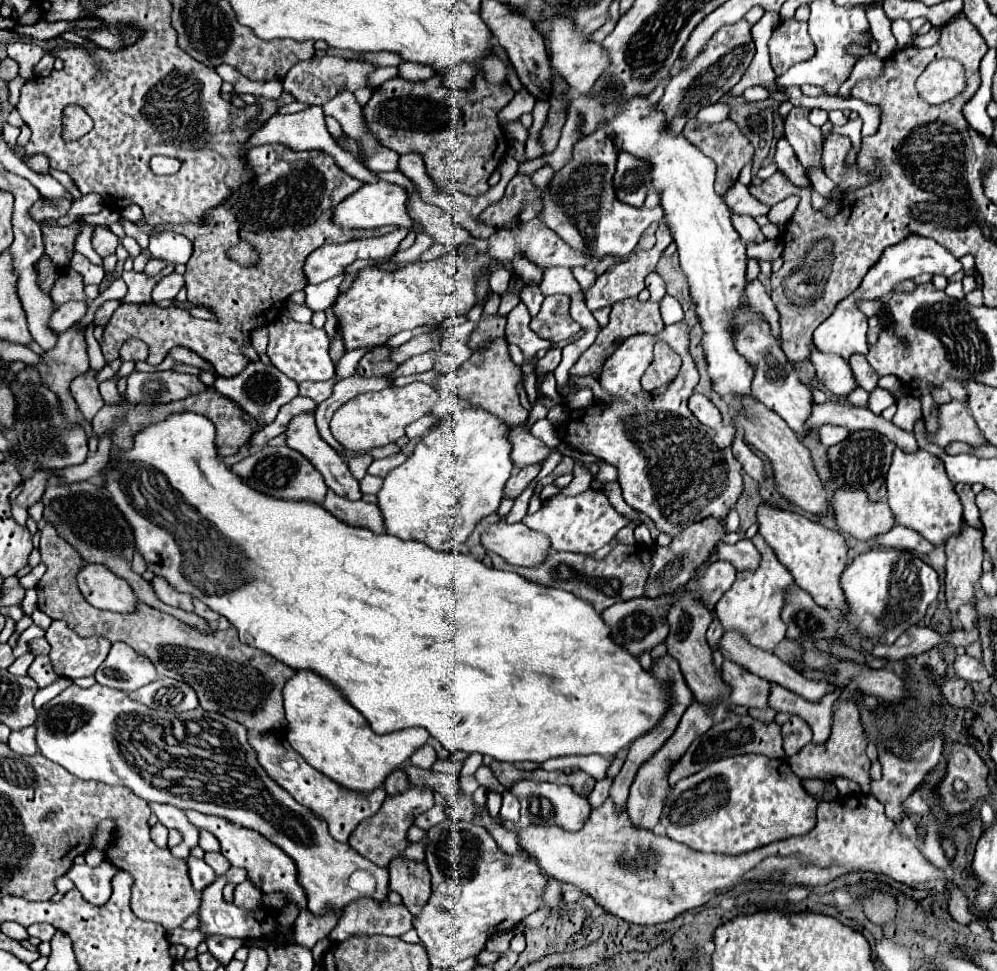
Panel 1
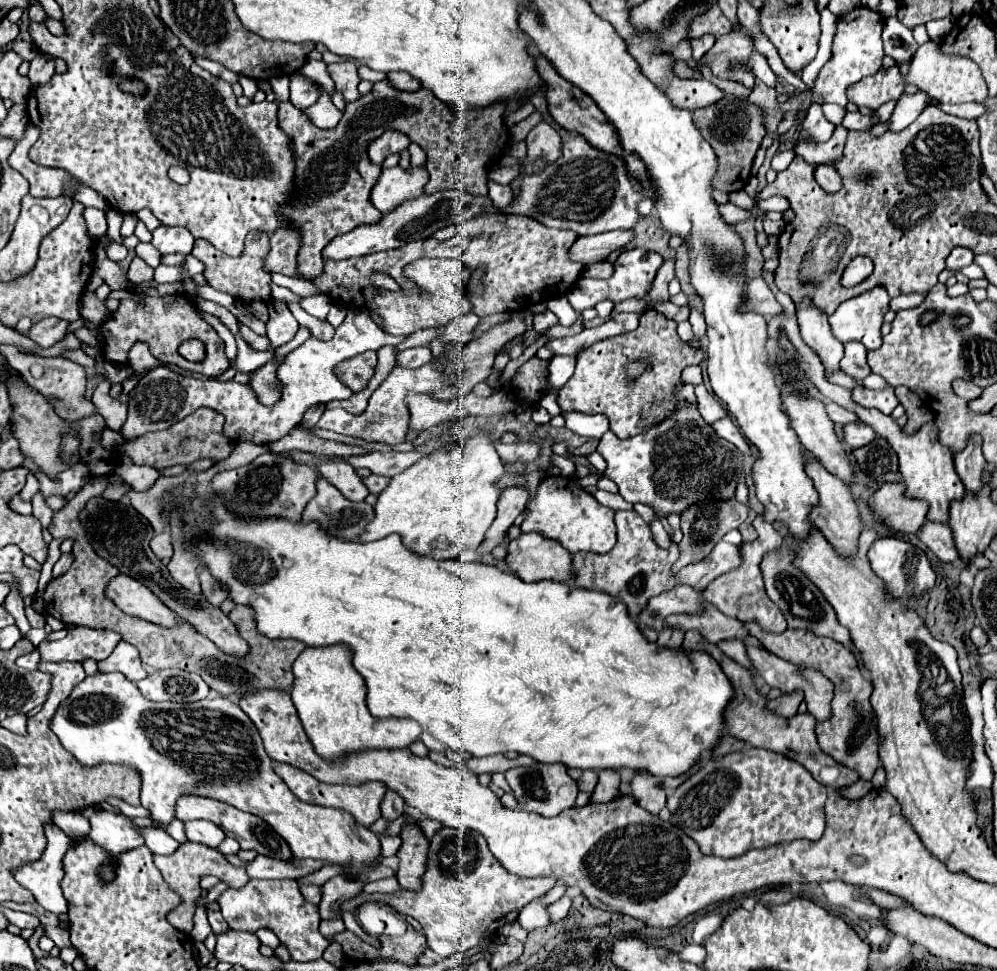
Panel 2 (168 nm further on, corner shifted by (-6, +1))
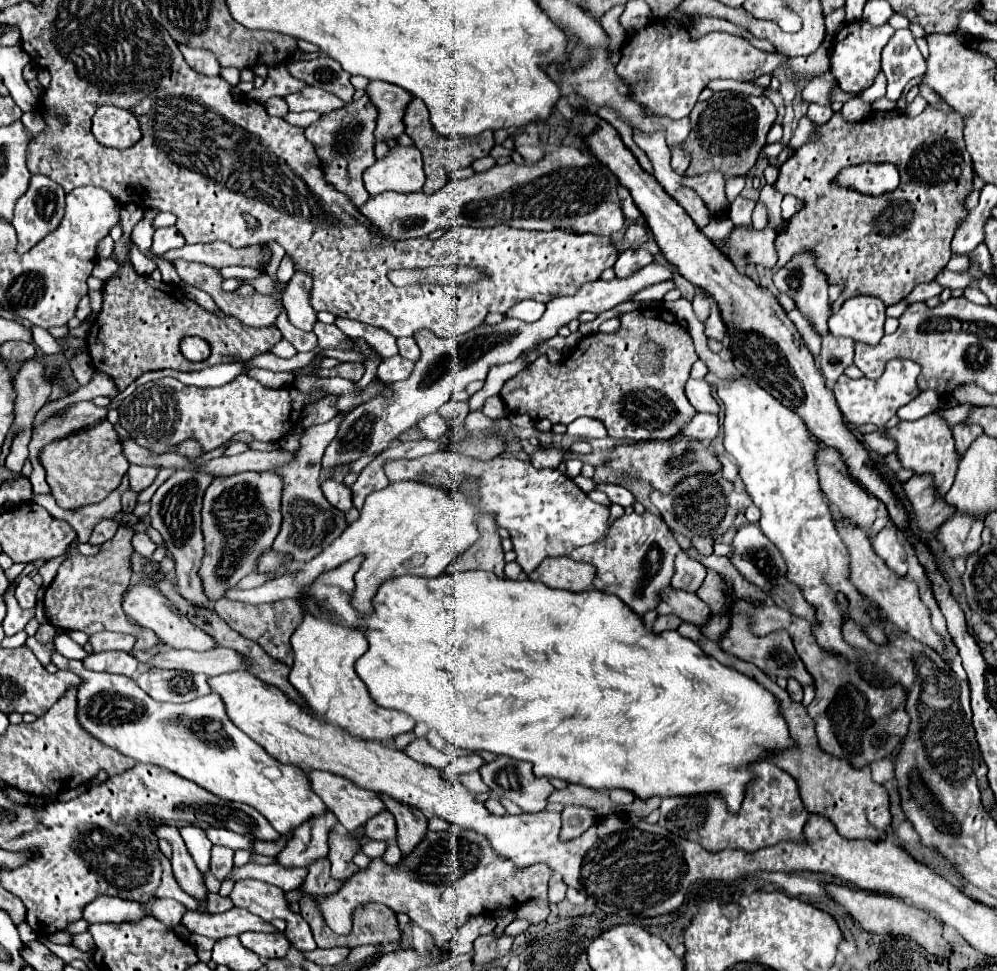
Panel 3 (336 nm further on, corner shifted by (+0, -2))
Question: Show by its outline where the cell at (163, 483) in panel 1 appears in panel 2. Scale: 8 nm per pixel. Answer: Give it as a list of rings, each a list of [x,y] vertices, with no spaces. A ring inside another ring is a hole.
[[[182,484],[182,486],[178,486],[178,488],[176,488],[176,490],[172,490],[172,492],[170,492],[170,494],[168,494],[168,496],[166,496],[166,498],[164,498],[164,506],[166,506],[166,504],[168,504],[168,502],[170,502],[170,500],[172,500],[172,498],[174,498],[174,496],[180,496],[180,498],[178,498],[178,504],[180,504],[180,506],[184,506],[184,512],[188,512],[188,514],[184,514],[184,522],[186,522],[186,528],[188,528],[188,530],[192,530],[192,532],[194,532],[194,534],[196,534],[196,536],[198,536],[198,542],[196,542],[196,548],[194,548],[194,550],[196,550],[196,554],[198,554],[198,556],[200,556],[200,558],[202,558],[202,562],[204,562],[204,564],[206,564],[206,566],[208,566],[208,568],[210,568],[210,572],[212,572],[212,574],[214,574],[214,576],[216,576],[216,578],[220,578],[220,580],[222,580],[222,582],[224,582],[224,586],[226,586],[226,590],[228,590],[228,592],[230,592],[230,598],[232,598],[232,600],[234,600],[234,602],[236,602],[236,604],[248,604],[248,606],[252,606],[252,608],[254,608],[254,610],[256,610],[256,624],[258,624],[258,630],[260,630],[260,632],[262,632],[262,634],[266,634],[266,636],[268,636],[268,638],[296,638],[296,640],[302,640],[302,642],[304,642],[304,644],[306,644],[306,646],[330,646],[330,644],[336,644],[336,642],[344,642],[344,644],[348,644],[348,646],[350,646],[350,648],[352,648],[352,650],[354,650],[354,668],[356,668],[356,670],[358,670],[358,672],[360,672],[360,674],[362,674],[362,676],[364,676],[364,680],[366,680],[366,686],[368,686],[368,710],[370,710],[370,712],[372,712],[372,716],[376,716],[376,718],[390,718],[390,716],[396,716],[396,718],[412,718],[412,720],[416,720],[416,722],[420,722],[420,724],[422,724],[422,728],[423,728],[423,732],[428,732],[428,734],[432,734],[432,736],[434,736],[434,738],[438,738],[438,740],[440,740],[440,744],[442,744],[442,746],[444,746],[444,752],[442,752],[442,753],[443,753],[443,754],[445,754],[445,749],[446,749],[446,748],[449,748],[449,749],[452,749],[452,750],[453,750],[453,751],[455,751],[455,752],[468,752],[468,754],[472,754],[472,756],[476,756],[476,758],[482,758],[482,756],[492,756],[492,754],[504,754],[504,752],[510,752],[510,750],[514,750],[514,752],[518,752],[518,754],[526,754],[526,756],[530,756],[530,758],[534,758],[534,760],[538,760],[538,762],[544,762],[544,764],[554,764],[554,762],[560,762],[560,764],[564,764],[564,766],[568,766],[568,768],[580,768],[580,770],[620,770],[620,768],[630,768],[630,770],[644,770],[644,772],[648,772],[648,774],[652,774],[652,776],[658,776],[658,778],[664,778],[664,776],[682,776],[682,774],[688,774],[688,772],[690,772],[690,768],[692,768],[692,766],[694,766],[694,764],[698,764],[698,762],[704,762],[704,760],[712,760],[712,750],[714,750],[714,748],[716,748],[716,746],[718,746],[718,744],[720,744],[720,740],[722,740],[722,738],[724,738],[724,734],[726,734],[726,720],[724,720],[724,712],[726,712],[726,708],[728,708],[728,704],[730,704],[730,702],[732,702],[732,698],[734,698],[734,694],[736,694],[736,692],[734,692],[734,686],[732,686],[732,682],[730,682],[730,680],[728,680],[728,676],[726,676],[726,674],[724,674],[724,672],[722,672],[722,668],[720,668],[720,664],[718,664],[718,662],[716,662],[716,660],[714,660],[714,658],[712,658],[712,656],[710,656],[710,654],[708,654],[708,652],[696,652],[696,650],[694,650],[694,652],[686,652],[686,650],[684,650],[684,648],[682,648],[682,646],[680,646],[680,648],[660,648],[660,646],[658,646],[658,644],[650,644],[650,642],[648,642],[648,640],[646,640],[646,638],[644,638],[644,634],[642,634],[642,632],[640,632],[640,630],[638,630],[638,626],[636,626],[636,622],[634,622],[634,620],[632,620],[632,618],[630,618],[630,614],[628,614],[628,608],[626,608],[626,606],[624,606],[624,604],[622,604],[622,602],[616,602],[616,600],[614,600],[614,598],[612,598],[612,596],[610,596],[610,594],[604,594],[604,592],[594,592],[594,590],[584,590],[584,588],[578,588],[578,586],[572,586],[572,584],[566,584],[566,582],[550,582],[550,580],[544,580],[544,582],[534,582],[534,584],[528,584],[528,582],[524,582],[524,580],[520,580],[520,578],[518,578],[518,576],[516,576],[516,574],[512,574],[512,572],[504,572],[504,570],[500,570],[500,568],[496,568],[496,566],[488,566],[488,564],[482,564],[482,562],[462,562],[462,560],[446,560],[446,562],[440,562],[440,560],[432,560],[432,558],[424,558],[424,556],[418,556],[418,554],[412,554],[412,552],[410,552],[410,550],[406,550],[406,548],[404,548],[404,544],[402,544],[402,538],[400,538],[400,536],[398,536],[398,534],[392,534],[392,536],[386,536],[386,538],[382,538],[382,540],[374,540],[374,542],[368,542],[368,544],[358,544],[358,542],[342,542],[342,540],[340,540],[340,538],[332,538],[332,536],[326,536],[326,534],[324,534],[324,532],[322,532],[322,530],[320,530],[320,528],[318,528],[318,526],[316,526],[316,522],[310,522],[310,524],[302,524],[302,522],[298,522],[298,524],[292,524],[292,522],[288,522],[288,520],[284,520],[284,518],[268,518],[268,520],[238,520],[238,518],[236,518],[236,516],[232,516],[232,514],[230,514],[230,512],[228,512],[228,510],[226,510],[226,508],[224,508],[224,506],[222,506],[222,504],[220,504],[220,498],[214,498],[214,500],[212,500],[212,508],[214,508],[214,514],[216,514],[216,518],[218,518],[218,524],[212,524],[212,522],[210,522],[210,520],[208,520],[208,514],[206,514],[206,508],[204,508],[204,504],[202,504],[202,506],[192,506],[192,500],[194,500],[194,496],[196,496],[196,492],[194,492],[194,484]]]

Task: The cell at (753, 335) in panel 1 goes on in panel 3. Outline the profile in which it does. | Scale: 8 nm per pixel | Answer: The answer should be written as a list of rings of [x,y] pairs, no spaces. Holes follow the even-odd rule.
[[[814,437],[814,441],[816,441],[816,447],[818,447],[818,449],[816,449],[816,471],[818,471],[818,477],[820,477],[820,489],[824,491],[824,495],[826,495],[828,501],[832,503],[832,507],[836,507],[836,509],[840,511],[842,517],[848,517],[852,523],[856,523],[856,525],[860,525],[864,531],[868,531],[870,525],[872,525],[874,519],[876,519],[876,509],[878,509],[878,505],[880,505],[880,499],[874,497],[870,491],[866,491],[866,489],[850,475],[848,465],[846,465],[846,461],[844,461],[844,457],[842,457],[842,453],[840,453],[838,449],[824,445],[824,443],[818,441],[816,437]]]

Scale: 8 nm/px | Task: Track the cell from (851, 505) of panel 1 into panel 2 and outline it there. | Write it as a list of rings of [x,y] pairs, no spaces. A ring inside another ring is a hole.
[[[882,484],[872,498],[874,516],[884,520],[896,532],[916,534],[928,514],[928,502],[920,502],[916,498],[904,498],[904,484]]]

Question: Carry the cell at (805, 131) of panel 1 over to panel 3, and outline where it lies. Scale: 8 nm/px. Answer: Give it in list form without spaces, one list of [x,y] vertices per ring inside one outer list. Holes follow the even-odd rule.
[[[856,97],[856,99],[848,101],[848,103],[844,103],[844,107],[842,107],[840,113],[842,113],[844,118],[849,122],[859,122],[870,113],[870,105],[862,103],[862,101]]]

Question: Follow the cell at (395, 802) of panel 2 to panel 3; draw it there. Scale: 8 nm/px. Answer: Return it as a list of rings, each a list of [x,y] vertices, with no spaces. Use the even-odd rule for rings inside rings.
[[[382,811],[372,817],[366,825],[366,837],[376,841],[394,841],[396,839],[396,821],[390,811]]]

